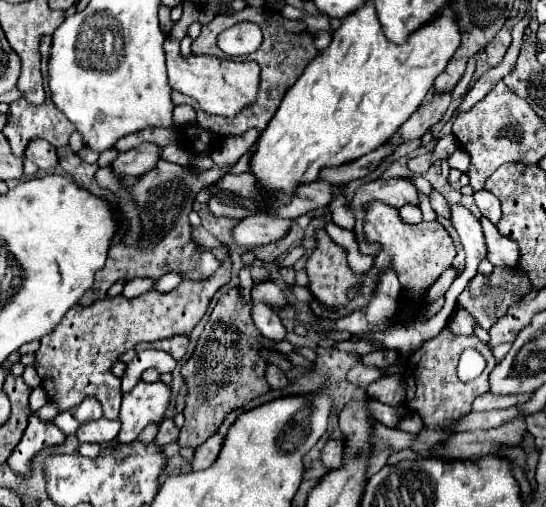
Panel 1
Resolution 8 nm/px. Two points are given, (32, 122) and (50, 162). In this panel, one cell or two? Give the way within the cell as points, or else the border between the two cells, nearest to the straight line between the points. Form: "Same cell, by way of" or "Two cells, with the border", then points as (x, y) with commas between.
Two cells, with the border (24, 159), (25, 150), (28, 149), (28, 145), (32, 141), (47, 141), (50, 145), (53, 145), (57, 150)

